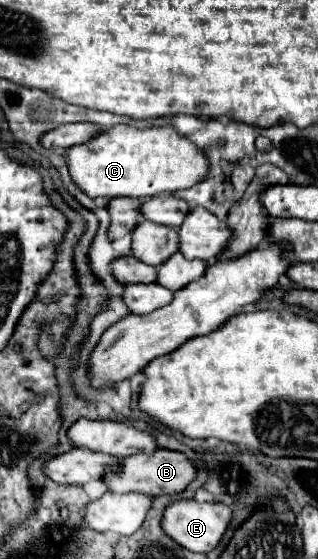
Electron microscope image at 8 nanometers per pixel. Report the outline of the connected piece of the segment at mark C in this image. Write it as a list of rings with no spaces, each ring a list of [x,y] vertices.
[[[115,125],[91,141],[71,147],[65,157],[73,181],[93,199],[149,199],[163,193],[175,193],[203,181],[209,171],[205,153],[173,127],[135,129],[131,125]]]

